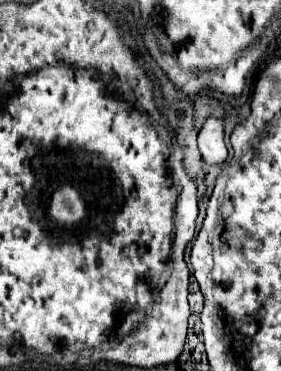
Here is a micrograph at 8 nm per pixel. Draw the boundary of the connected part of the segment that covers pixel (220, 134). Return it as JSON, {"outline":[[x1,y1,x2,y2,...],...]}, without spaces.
{"outline":[[209,116,199,132,199,150,205,162,219,164,227,158,227,146,225,146,225,132,223,122,215,116]]}

